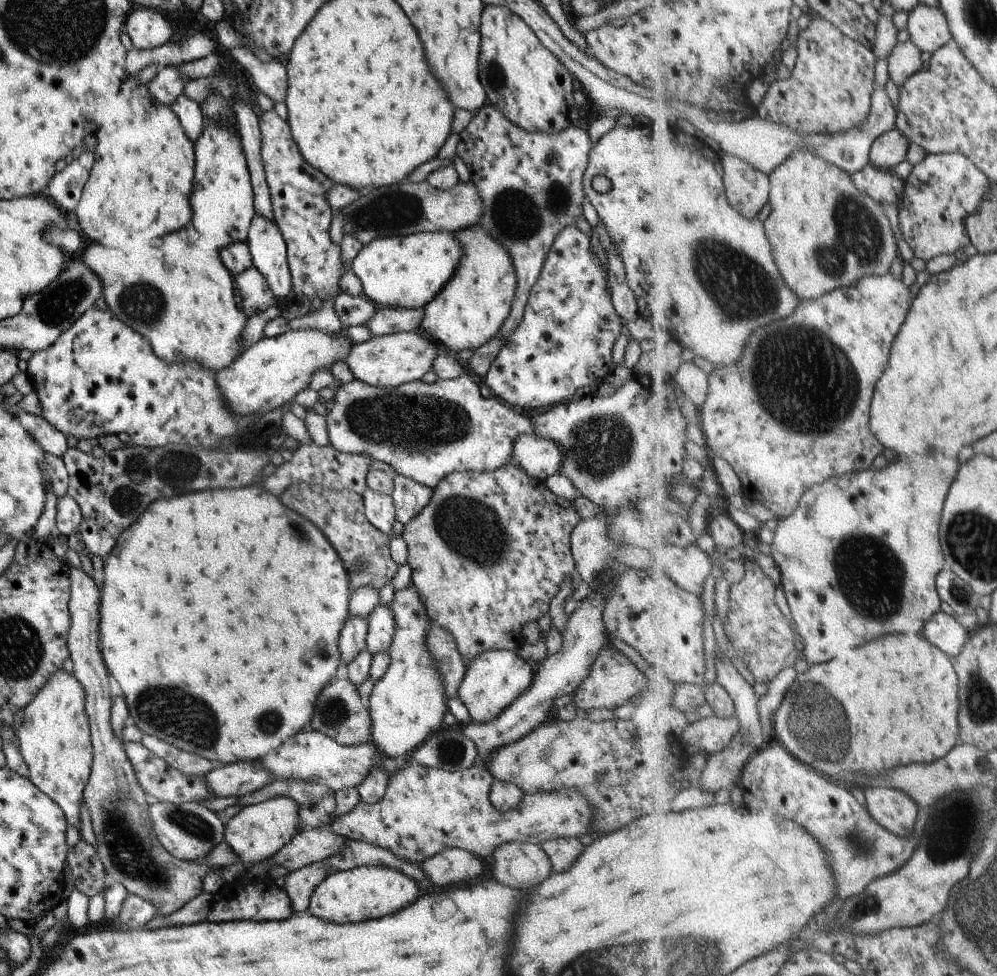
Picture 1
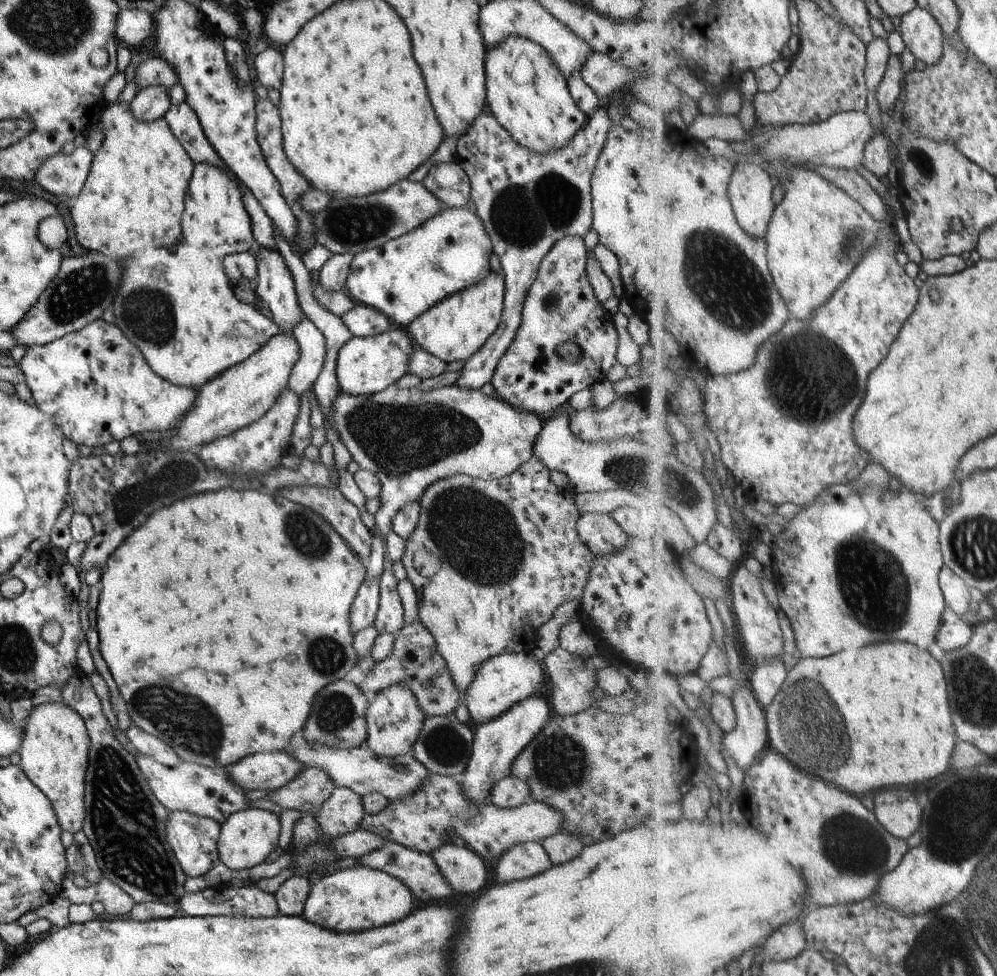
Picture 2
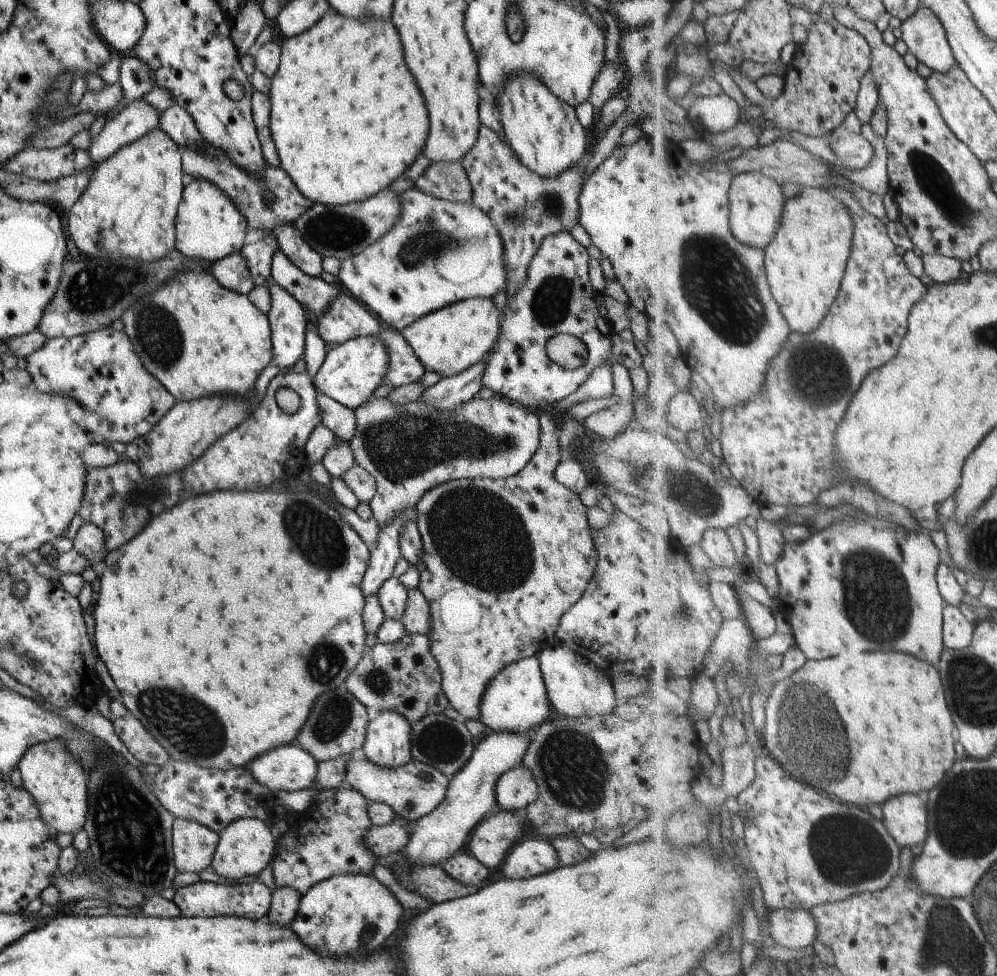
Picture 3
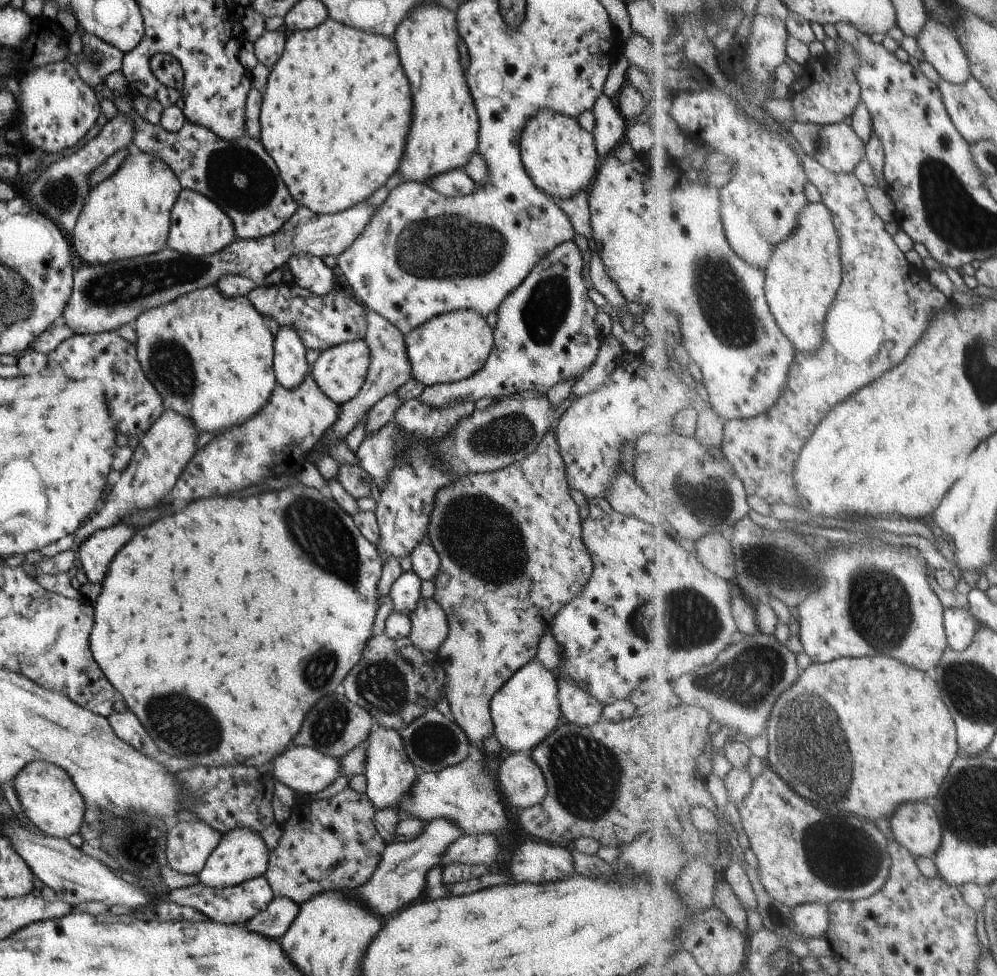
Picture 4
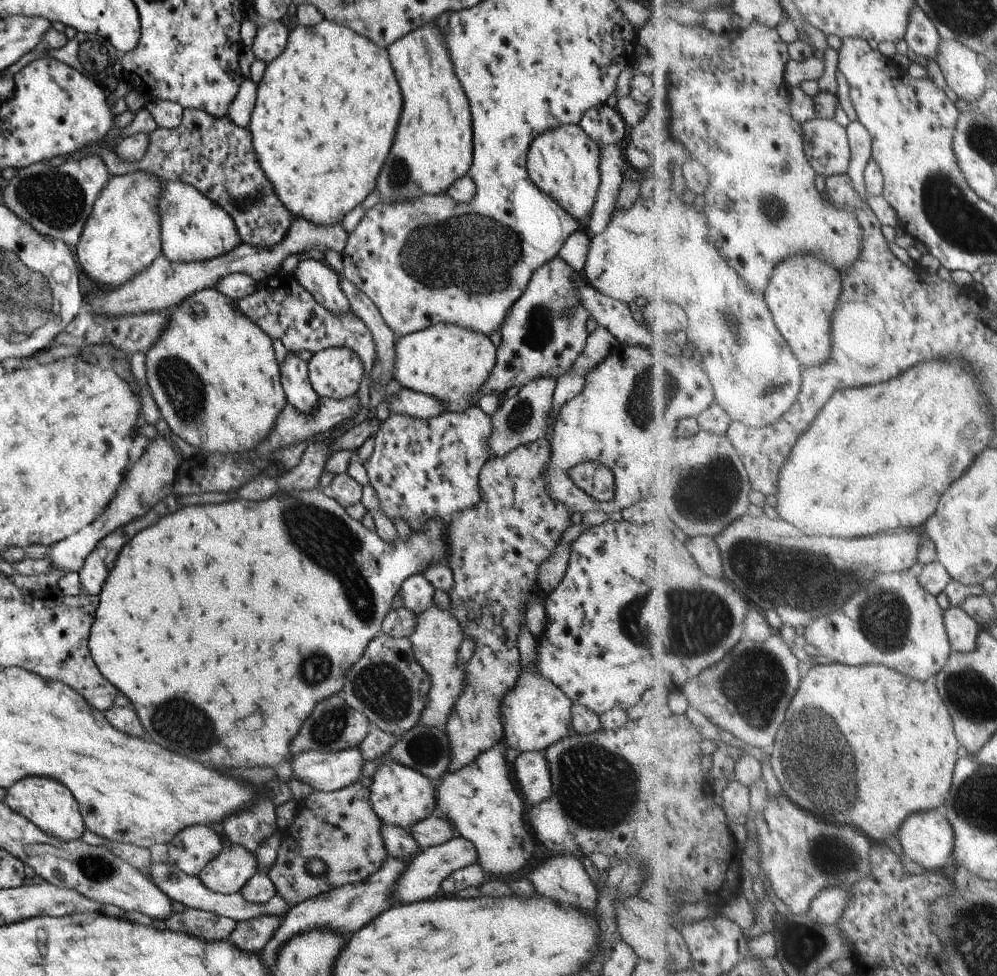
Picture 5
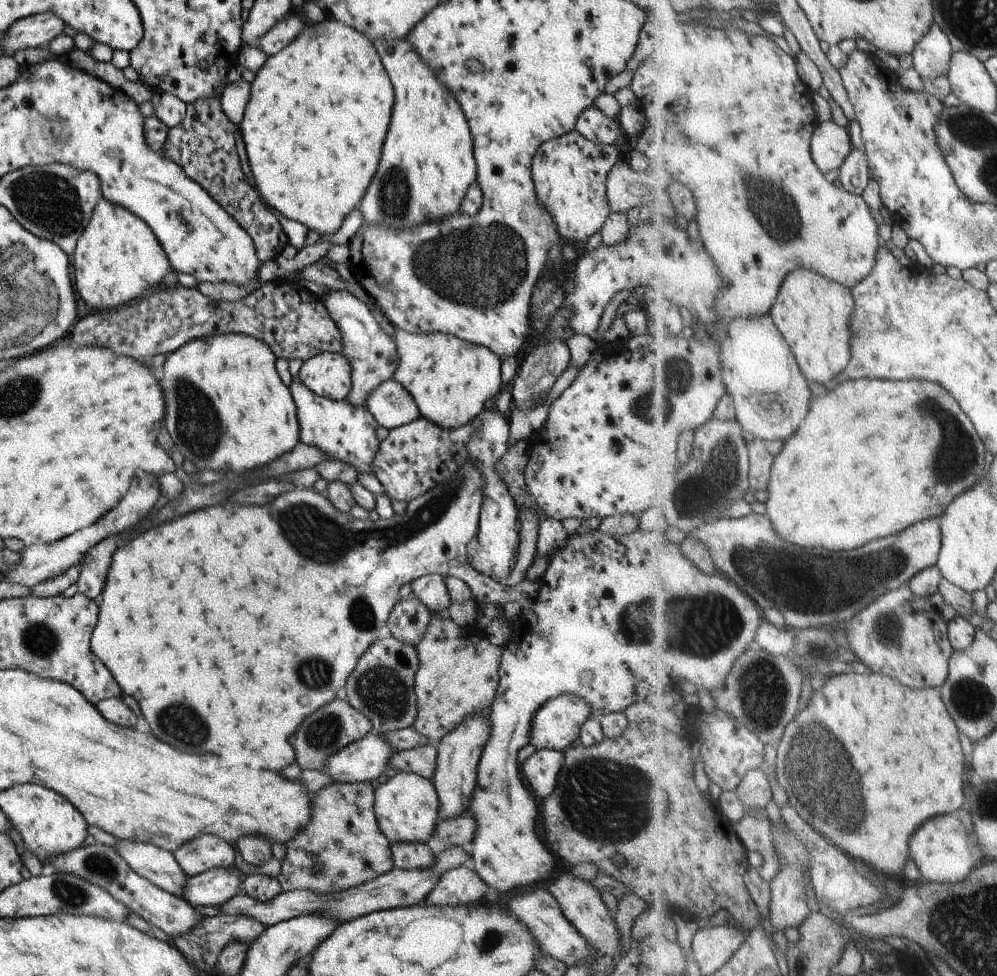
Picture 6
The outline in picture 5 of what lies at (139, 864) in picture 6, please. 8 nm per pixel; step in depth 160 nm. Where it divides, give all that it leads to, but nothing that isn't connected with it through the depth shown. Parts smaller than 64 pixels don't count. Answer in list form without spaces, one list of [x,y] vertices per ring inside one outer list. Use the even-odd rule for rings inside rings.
[[[151,862],[150,868],[147,868],[145,871],[151,875],[149,880],[153,880],[153,884],[163,892],[163,894],[166,894],[169,899],[176,900],[187,908],[209,911],[217,914],[217,916],[230,918],[233,922],[244,921],[261,915],[275,915],[283,918],[286,910],[289,908],[286,906],[286,902],[277,895],[271,897],[265,904],[253,904],[241,898],[238,892],[230,895],[211,892],[211,890],[206,889],[205,886],[201,884],[199,877],[187,876],[184,872],[178,871],[175,865],[167,862],[163,864]]]

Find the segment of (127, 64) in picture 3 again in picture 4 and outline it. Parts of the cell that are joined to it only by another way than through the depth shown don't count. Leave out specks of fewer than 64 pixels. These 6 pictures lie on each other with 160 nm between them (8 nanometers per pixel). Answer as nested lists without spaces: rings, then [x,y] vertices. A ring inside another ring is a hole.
[[[81,31],[77,34],[82,42],[82,51],[77,55],[79,62],[73,66],[86,85],[94,87],[103,83],[110,72],[120,70],[123,58],[120,50],[96,36]]]

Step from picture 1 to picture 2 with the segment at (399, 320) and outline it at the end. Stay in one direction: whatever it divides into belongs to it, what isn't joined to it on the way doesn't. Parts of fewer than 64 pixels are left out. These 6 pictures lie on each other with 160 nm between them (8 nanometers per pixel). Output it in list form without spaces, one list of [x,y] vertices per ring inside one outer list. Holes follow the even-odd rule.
[[[355,303],[351,310],[341,314],[339,318],[352,337],[373,336],[395,327],[381,312],[361,303]]]

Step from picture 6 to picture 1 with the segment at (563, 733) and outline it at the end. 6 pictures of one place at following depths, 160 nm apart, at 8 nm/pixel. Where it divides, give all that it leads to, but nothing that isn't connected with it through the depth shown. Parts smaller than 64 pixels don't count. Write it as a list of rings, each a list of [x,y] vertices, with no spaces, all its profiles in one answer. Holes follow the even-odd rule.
[[[488,650],[473,657],[465,666],[456,696],[467,709],[472,722],[486,723],[511,704],[531,684],[531,668],[510,650]]]

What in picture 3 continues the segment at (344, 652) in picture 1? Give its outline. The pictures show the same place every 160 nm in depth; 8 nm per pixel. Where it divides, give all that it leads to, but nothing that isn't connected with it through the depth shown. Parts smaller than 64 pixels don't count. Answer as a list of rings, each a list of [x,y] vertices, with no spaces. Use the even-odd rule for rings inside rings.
[[[407,509],[391,523],[378,527],[377,542],[371,550],[367,569],[361,578],[360,592],[363,599],[373,597],[379,593],[381,584],[391,577],[396,561],[400,558],[398,537],[405,521],[413,517],[414,510]]]

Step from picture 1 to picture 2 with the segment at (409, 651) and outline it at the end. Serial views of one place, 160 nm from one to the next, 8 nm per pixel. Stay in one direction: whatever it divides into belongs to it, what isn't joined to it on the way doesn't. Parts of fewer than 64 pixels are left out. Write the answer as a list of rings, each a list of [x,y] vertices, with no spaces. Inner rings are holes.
[[[403,685],[388,686],[387,689],[377,691],[365,709],[367,731],[365,744],[377,758],[395,758],[397,755],[409,753],[421,730],[424,718],[423,711],[409,688]]]

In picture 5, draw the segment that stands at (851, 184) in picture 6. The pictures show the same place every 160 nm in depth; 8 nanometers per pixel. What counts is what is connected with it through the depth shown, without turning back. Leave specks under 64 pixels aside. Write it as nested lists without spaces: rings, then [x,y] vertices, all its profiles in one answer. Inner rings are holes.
[[[859,120],[851,121],[847,126],[848,137],[852,148],[852,161],[847,174],[854,180],[856,189],[868,202],[866,185],[866,166],[871,160],[871,133]]]

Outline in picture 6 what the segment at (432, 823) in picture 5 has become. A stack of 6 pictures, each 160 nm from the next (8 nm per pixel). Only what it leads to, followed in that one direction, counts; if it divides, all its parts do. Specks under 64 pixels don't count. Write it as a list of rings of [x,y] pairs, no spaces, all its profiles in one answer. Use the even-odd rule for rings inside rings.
[[[465,811],[463,815],[455,816],[455,818],[438,820],[435,830],[431,834],[433,838],[426,844],[433,855],[437,855],[451,846],[459,846],[468,850],[471,848],[473,832],[475,832],[475,820],[468,811]]]

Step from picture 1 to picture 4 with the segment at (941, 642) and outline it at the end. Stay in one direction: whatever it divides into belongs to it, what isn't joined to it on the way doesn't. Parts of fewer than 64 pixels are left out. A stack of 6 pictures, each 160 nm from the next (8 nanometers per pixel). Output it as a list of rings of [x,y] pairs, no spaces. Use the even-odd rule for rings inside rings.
[[[956,607],[944,609],[944,625],[948,646],[956,651],[967,650],[981,627],[971,612]]]

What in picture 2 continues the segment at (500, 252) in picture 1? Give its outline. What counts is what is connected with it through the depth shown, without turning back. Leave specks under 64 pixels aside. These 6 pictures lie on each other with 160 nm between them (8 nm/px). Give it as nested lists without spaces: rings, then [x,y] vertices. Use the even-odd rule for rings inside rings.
[[[490,270],[475,286],[467,286],[465,290],[458,290],[457,294],[450,294],[441,302],[430,306],[403,329],[414,346],[439,358],[445,364],[467,360],[497,328],[502,313],[503,292],[502,273],[497,274]]]

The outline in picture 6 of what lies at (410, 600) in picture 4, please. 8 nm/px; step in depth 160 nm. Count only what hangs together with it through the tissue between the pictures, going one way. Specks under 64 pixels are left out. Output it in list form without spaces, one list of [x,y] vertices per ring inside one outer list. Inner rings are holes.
[[[427,574],[410,583],[412,594],[431,614],[442,614],[450,606],[449,594],[439,574]]]

